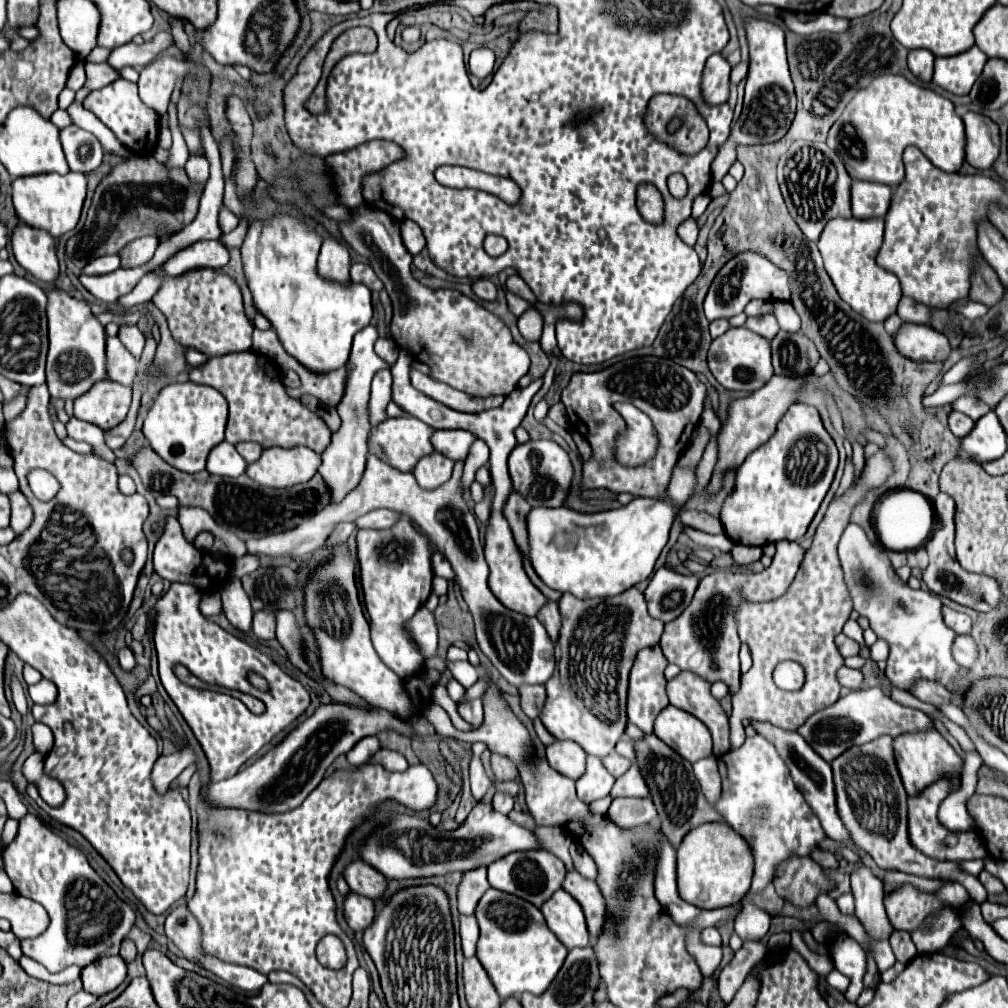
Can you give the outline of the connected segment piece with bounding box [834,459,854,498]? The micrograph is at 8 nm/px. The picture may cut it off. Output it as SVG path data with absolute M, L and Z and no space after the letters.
M848 459L845 465L844 473L840 482L840 486L835 494L834 498L838 498L849 488L854 480L854 464L852 459Z

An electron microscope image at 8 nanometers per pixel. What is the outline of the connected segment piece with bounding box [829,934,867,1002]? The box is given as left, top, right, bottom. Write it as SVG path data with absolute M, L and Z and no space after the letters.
M841 934L835 940L829 940L829 952L835 968L851 978L845 998L849 1002L857 1002L859 994L863 992L863 976L867 972L867 956L863 948L851 936Z

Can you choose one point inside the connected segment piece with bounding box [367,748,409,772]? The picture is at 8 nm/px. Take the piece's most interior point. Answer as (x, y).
(390, 760)

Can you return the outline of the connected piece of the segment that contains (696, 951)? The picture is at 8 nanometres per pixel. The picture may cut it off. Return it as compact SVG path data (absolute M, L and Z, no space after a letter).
M691 932L687 936L687 944L689 944L689 952L695 956L703 976L713 976L719 968L721 956L723 956L723 948L717 946L705 946L699 940L699 932Z

